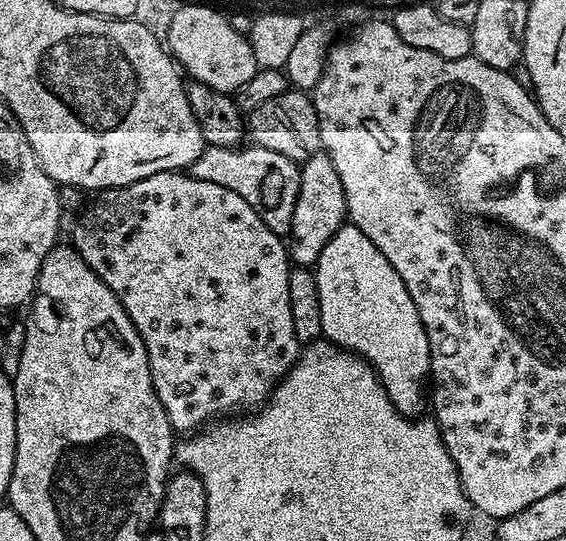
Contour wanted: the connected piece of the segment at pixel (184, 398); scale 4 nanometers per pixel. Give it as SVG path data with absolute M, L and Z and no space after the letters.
M154 173L154 177L142 177L142 181L134 181L130 185L108 187L93 199L96 200L92 207L85 206L79 212L80 220L72 231L71 246L84 258L86 265L90 265L94 273L98 273L98 277L110 288L114 297L118 297L130 321L138 329L146 345L150 377L154 381L158 401L162 401L162 409L166 409L166 417L173 432L192 433L221 417L236 417L263 407L277 383L296 364L296 358L302 350L302 345L294 333L294 317L290 317L290 256L285 240L275 235L264 224L262 217L258 217L258 213L254 213L254 209L250 209L250 205L246 205L242 197L238 197L238 193L230 193L230 189L214 185L214 181L198 181L191 173Z

